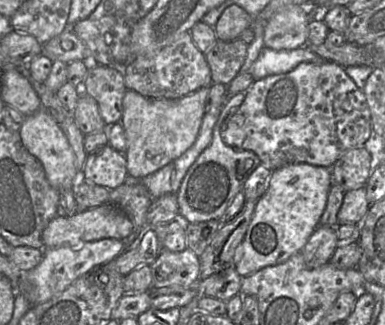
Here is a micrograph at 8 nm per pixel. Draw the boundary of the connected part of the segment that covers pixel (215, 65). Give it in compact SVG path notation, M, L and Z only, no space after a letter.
M240 38L233 41L217 40L205 54L212 83L229 85L240 73L247 56L247 48L248 45Z

